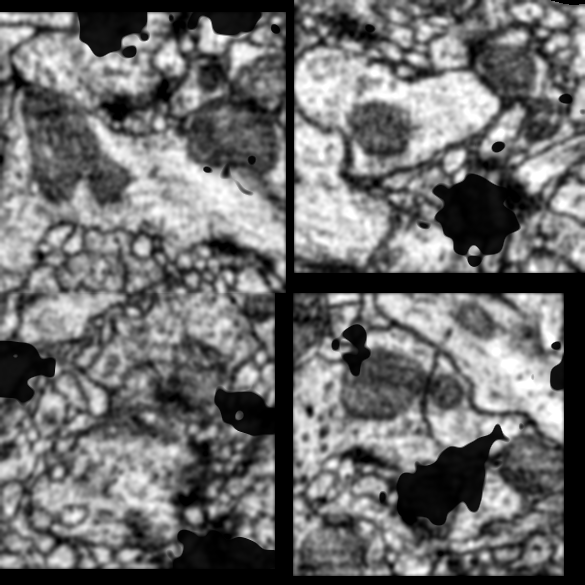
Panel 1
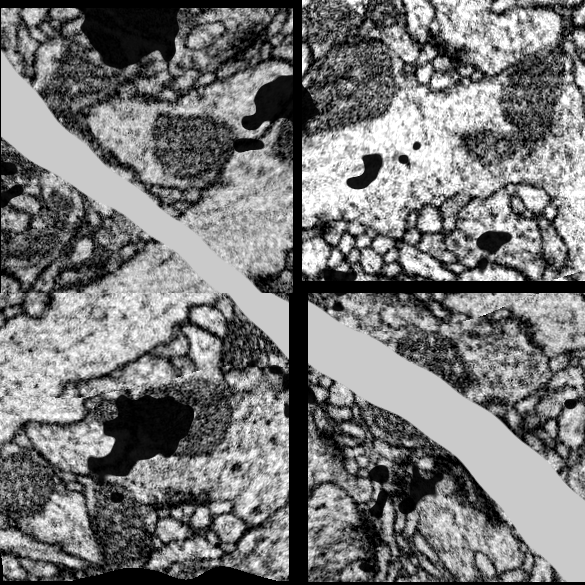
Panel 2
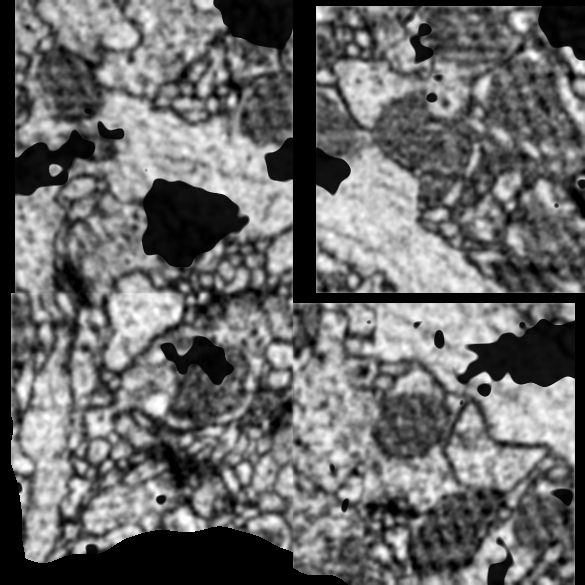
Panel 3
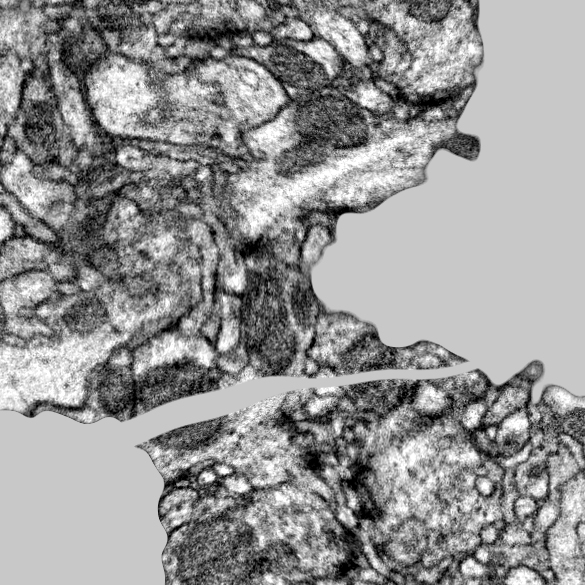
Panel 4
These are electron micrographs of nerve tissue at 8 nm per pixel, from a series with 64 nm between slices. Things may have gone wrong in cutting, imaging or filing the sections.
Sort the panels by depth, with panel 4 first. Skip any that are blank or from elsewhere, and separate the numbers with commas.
4, 1, 2, 3

